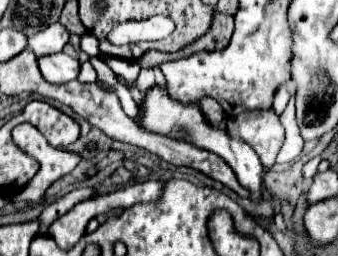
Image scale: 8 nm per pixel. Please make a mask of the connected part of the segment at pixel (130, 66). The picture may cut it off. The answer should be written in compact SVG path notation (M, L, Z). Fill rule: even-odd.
M102 55L101 59L116 75L124 78L128 82L127 89L131 92L131 95L137 104L141 106L144 103L144 95L140 94L136 87L136 79L141 70L138 62L133 60L123 60L107 55Z

